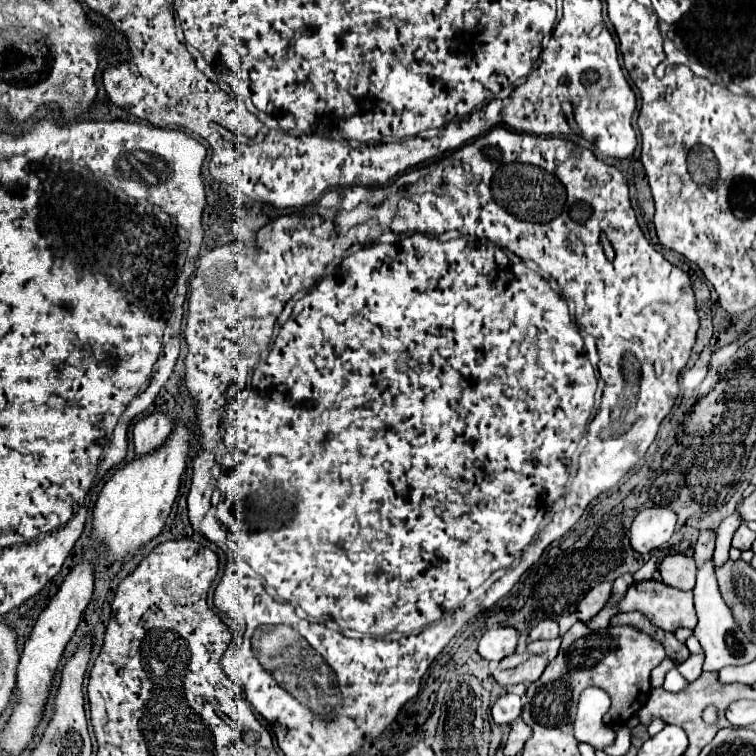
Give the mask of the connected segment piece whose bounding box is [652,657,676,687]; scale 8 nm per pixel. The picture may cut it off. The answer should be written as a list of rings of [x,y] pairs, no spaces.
[[[666,657],[654,671],[652,671],[652,687],[656,685],[656,687],[662,687],[662,683],[664,683],[664,675],[670,671],[670,669],[674,669],[676,667],[676,663],[670,659],[670,657]]]

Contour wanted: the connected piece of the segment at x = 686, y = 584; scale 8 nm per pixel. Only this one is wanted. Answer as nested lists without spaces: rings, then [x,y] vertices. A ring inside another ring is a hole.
[[[668,555],[660,563],[660,573],[662,581],[670,587],[682,589],[682,591],[692,591],[694,581],[696,581],[696,567],[694,567],[694,557],[690,555]]]

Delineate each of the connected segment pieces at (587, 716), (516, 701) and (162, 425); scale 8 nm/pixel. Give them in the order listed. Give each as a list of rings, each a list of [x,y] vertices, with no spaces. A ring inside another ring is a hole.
[[[588,687],[582,691],[576,707],[574,737],[586,741],[592,747],[604,747],[614,741],[614,731],[602,721],[610,709],[610,697],[604,689]]]
[[[504,693],[492,705],[492,719],[496,723],[512,723],[522,713],[522,701],[514,693]]]
[[[154,411],[154,413],[146,415],[144,419],[140,419],[134,425],[134,447],[136,447],[136,453],[150,453],[150,451],[154,451],[156,447],[160,447],[166,441],[166,435],[170,431],[172,431],[172,421],[170,421],[170,417],[164,411]]]

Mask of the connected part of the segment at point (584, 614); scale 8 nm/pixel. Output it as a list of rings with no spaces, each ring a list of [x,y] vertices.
[[[604,581],[604,583],[596,585],[596,587],[580,601],[578,613],[576,613],[578,619],[588,623],[588,621],[604,607],[604,603],[608,601],[610,595],[612,595],[612,583],[610,583],[610,581]]]

